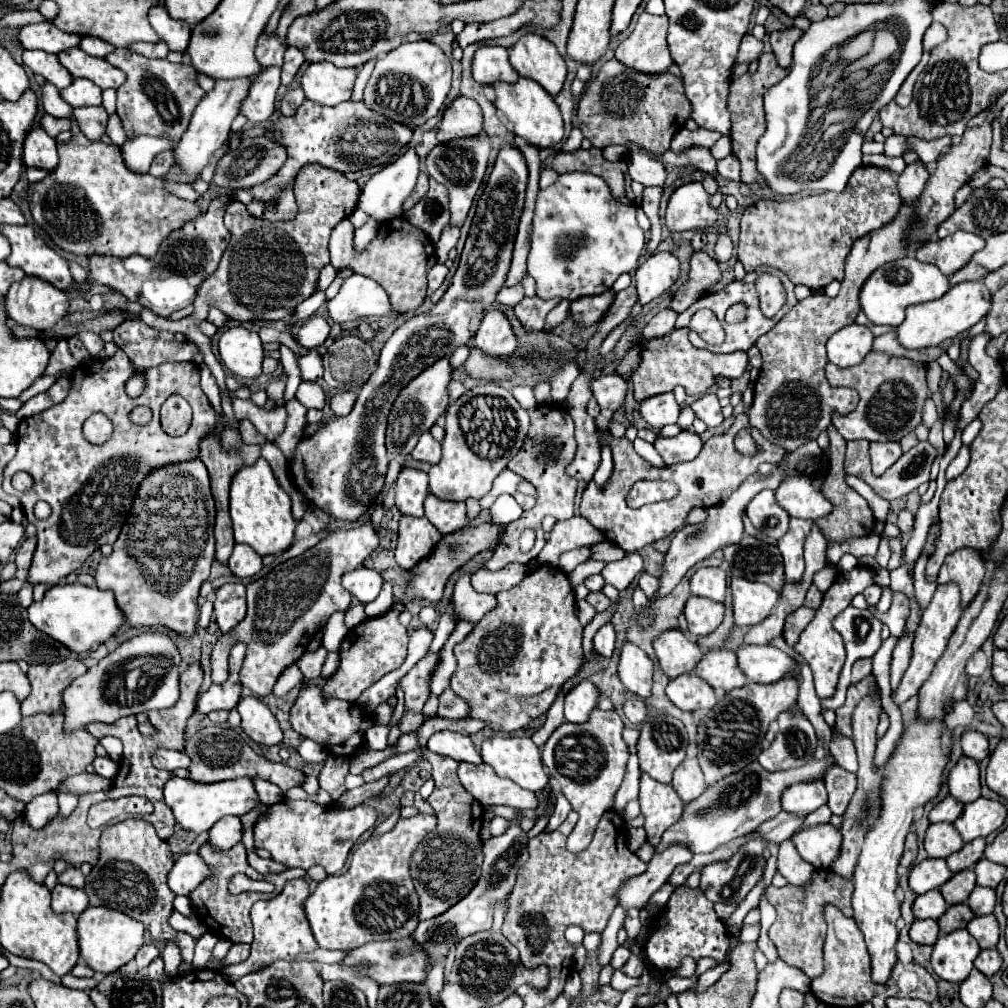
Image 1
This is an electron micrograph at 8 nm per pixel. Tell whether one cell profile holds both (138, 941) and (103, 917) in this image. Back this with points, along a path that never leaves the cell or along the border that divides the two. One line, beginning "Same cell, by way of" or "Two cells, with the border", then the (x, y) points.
Same cell, by way of (118, 928)

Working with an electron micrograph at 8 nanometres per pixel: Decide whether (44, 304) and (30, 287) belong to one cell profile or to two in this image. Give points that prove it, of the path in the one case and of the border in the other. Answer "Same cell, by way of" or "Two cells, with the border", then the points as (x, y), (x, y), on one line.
Same cell, by way of (35, 294)

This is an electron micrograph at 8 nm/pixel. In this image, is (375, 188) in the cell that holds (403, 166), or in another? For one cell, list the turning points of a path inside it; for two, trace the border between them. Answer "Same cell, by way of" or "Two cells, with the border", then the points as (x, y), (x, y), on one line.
Same cell, by way of (389, 176)

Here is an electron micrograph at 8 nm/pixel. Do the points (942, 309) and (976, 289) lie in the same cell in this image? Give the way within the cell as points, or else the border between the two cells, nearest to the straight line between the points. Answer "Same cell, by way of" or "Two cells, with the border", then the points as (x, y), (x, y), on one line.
Same cell, by way of (959, 296)

